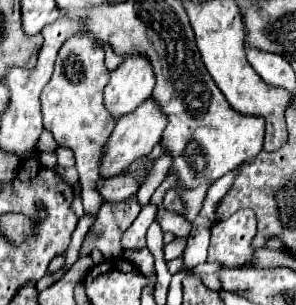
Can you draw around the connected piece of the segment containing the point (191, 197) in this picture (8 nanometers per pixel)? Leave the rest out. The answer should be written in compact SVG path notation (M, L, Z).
M208 182L208 184L200 184L198 188L194 188L194 190L184 190L184 188L176 188L178 190L178 194L182 196L182 200L184 200L184 204L186 204L186 216L188 216L188 222L192 222L196 216L198 216L198 212L200 212L200 208L202 208L202 202L204 202L204 194L206 194L206 190L208 190L208 186L210 186L212 182Z

